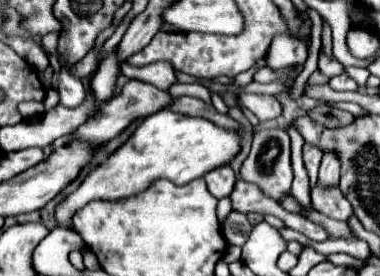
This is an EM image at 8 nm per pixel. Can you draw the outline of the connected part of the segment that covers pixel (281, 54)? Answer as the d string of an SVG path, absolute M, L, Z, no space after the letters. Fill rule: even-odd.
M280 34L274 38L266 62L272 70L280 70L292 64L304 64L306 58L308 58L308 46L302 46L302 42L290 40L284 34Z

